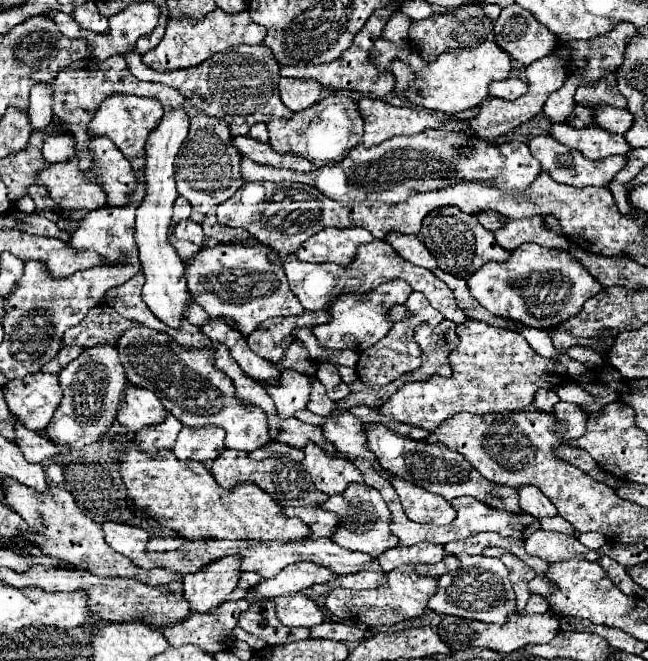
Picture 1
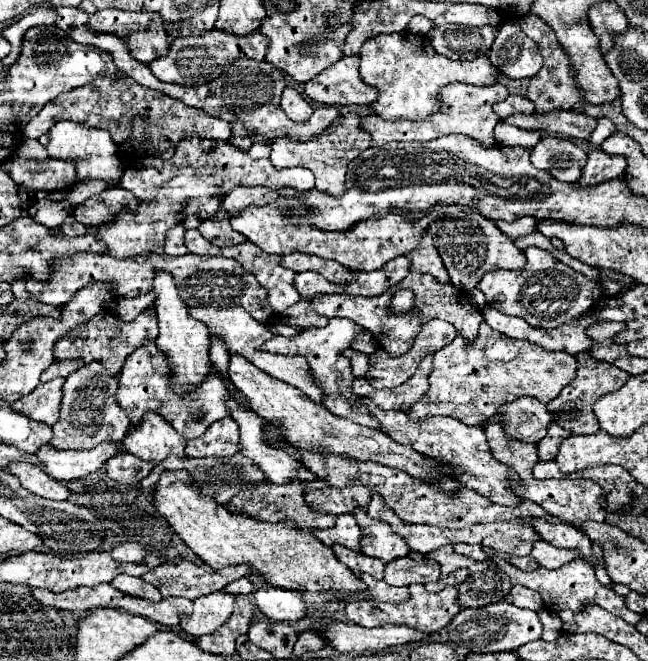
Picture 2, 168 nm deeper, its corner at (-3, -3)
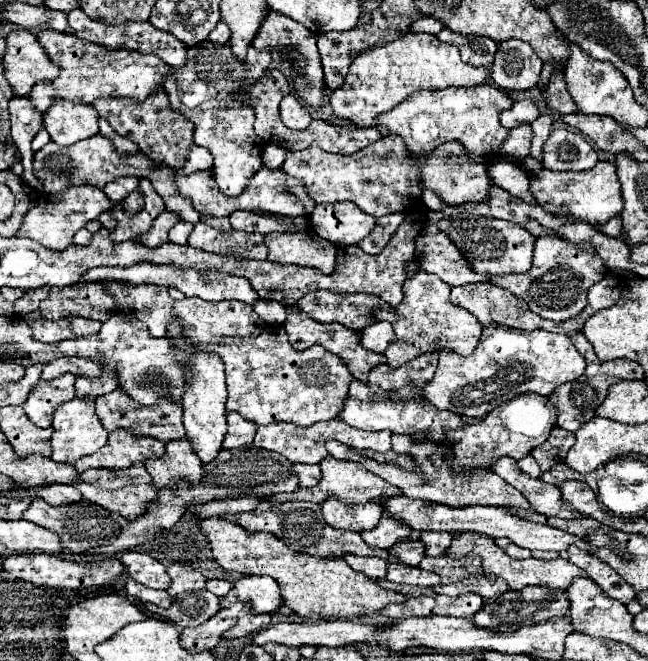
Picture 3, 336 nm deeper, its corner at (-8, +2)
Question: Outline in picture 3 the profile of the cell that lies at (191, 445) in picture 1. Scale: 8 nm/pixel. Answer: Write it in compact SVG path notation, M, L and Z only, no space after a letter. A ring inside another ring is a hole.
M228 412L228 432L222 442L224 448L240 448L250 446L256 434L256 424L242 418L238 412Z

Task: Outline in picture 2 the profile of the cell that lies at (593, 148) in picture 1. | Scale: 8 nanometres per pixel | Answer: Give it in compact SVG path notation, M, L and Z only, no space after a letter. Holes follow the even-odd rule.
M601 147L587 153L587 163L583 167L581 183L583 185L597 185L615 177L625 175L627 161L623 155L609 155L601 151Z

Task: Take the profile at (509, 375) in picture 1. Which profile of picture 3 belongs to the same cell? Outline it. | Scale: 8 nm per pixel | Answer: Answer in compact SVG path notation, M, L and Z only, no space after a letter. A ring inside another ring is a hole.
M488 326L482 330L482 340L476 350L462 358L442 350L434 380L424 386L424 398L438 410L452 410L460 416L482 418L500 402L506 402L524 392L538 392L550 396L560 384L576 380L586 370L586 362L566 334L546 330L520 332L502 326Z

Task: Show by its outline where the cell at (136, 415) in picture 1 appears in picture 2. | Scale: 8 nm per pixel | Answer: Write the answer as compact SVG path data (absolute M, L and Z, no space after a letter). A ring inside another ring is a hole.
M147 411L141 423L135 425L121 441L125 451L153 463L163 461L167 455L185 457L185 443L187 441L177 435L173 425L155 411Z

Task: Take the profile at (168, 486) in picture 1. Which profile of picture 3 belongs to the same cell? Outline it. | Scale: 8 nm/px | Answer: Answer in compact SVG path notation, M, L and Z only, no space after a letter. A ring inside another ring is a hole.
M224 518L200 520L202 532L212 544L216 562L228 572L270 576L278 582L282 592L282 604L288 606L294 614L318 620L318 618L354 618L354 616L374 616L388 604L406 602L404 594L382 588L378 582L368 580L364 574L354 572L344 558L314 558L308 554L292 552L282 540L274 534L250 534L240 530L238 524Z

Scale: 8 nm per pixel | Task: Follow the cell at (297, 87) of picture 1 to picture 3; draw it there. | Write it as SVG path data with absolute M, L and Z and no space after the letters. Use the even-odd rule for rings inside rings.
M288 94L286 98L282 98L280 118L290 130L302 130L312 122L308 108L294 94Z

